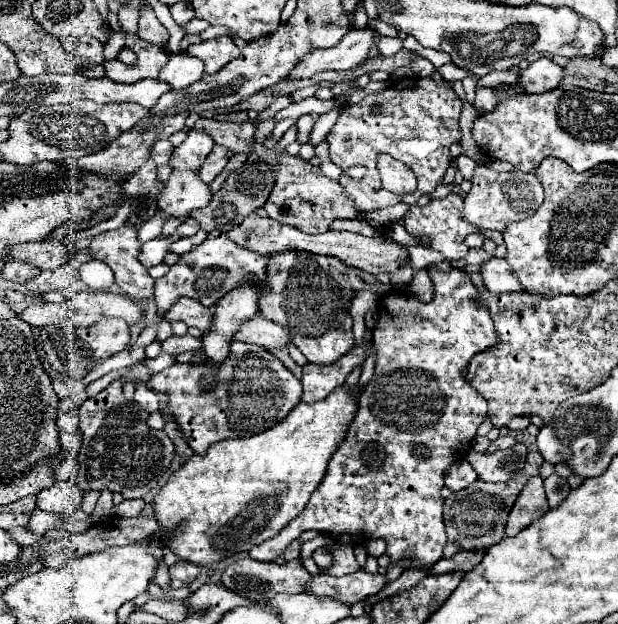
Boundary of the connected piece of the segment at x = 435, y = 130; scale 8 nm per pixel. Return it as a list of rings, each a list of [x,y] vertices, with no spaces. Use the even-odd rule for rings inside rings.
[[[405,77],[379,93],[367,95],[359,105],[345,105],[339,113],[337,123],[325,137],[325,141],[329,143],[331,161],[343,169],[343,175],[339,177],[339,185],[355,201],[355,207],[359,211],[373,211],[397,203],[411,205],[417,203],[423,193],[431,193],[435,191],[435,187],[443,185],[443,177],[451,161],[449,147],[461,141],[461,131],[459,131],[461,105],[463,103],[455,95],[455,91],[437,85],[433,77],[425,77],[425,79]],[[375,103],[383,107],[383,111],[377,115],[371,113],[369,109]],[[385,153],[389,153],[393,159],[401,159],[401,163],[405,163],[417,175],[419,187],[415,195],[399,197],[383,189],[375,161],[379,159],[379,155]],[[357,165],[367,169],[365,177],[361,179],[353,179],[347,175],[347,171]]]

